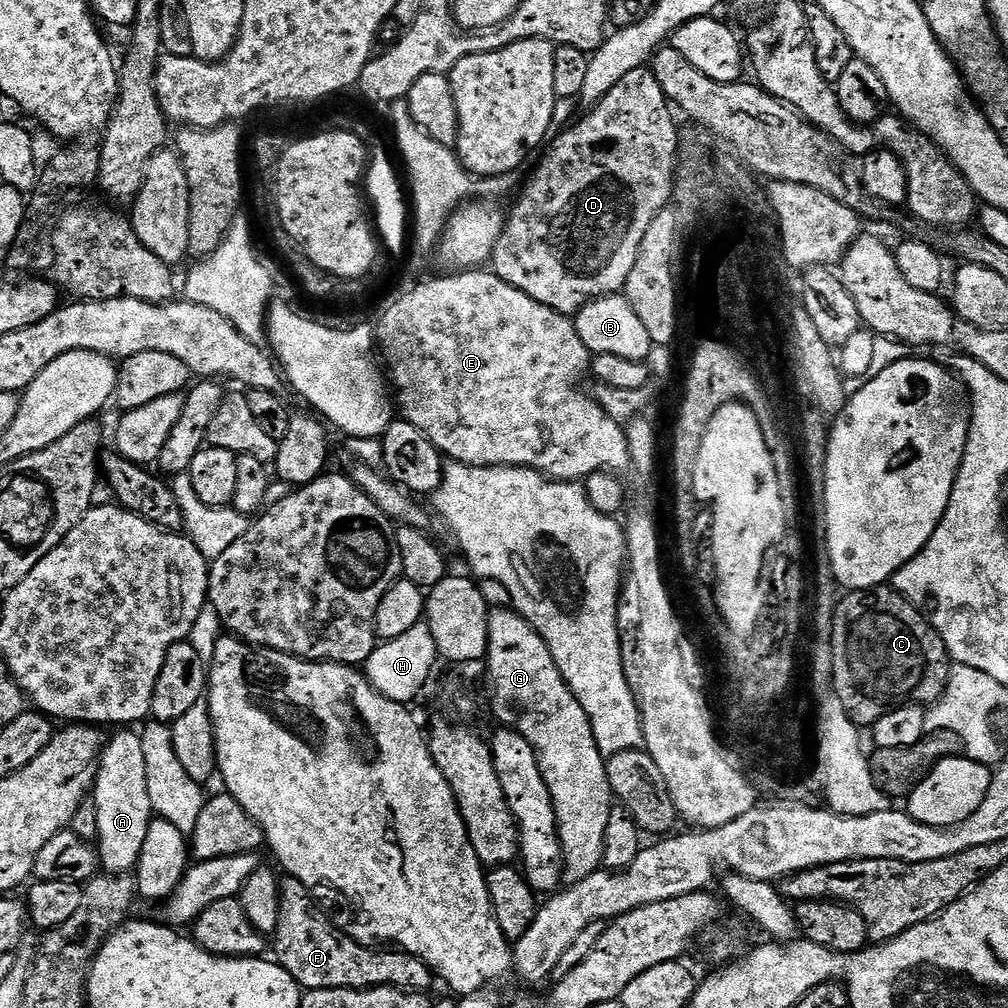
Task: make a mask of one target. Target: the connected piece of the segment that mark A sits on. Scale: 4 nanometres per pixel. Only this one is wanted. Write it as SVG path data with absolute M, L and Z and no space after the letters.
M116 730L113 736L107 737L104 751L100 754L100 766L96 769L96 782L94 785L94 803L96 805L96 835L94 837L94 848L98 853L98 864L108 874L128 874L136 868L143 850L143 842L146 840L148 823L153 819L154 813L147 794L145 757L142 755L142 742L140 732L136 730Z

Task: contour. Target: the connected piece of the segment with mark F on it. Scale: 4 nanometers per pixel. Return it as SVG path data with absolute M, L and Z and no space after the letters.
M285 875L279 881L279 900L277 902L277 926L270 948L274 953L276 963L288 971L290 978L300 983L301 989L313 988L402 988L423 993L434 981L434 973L427 964L423 964L414 954L403 950L392 952L375 952L348 936L343 936L322 913L316 909L314 901L308 897L309 885L295 880L293 876Z

